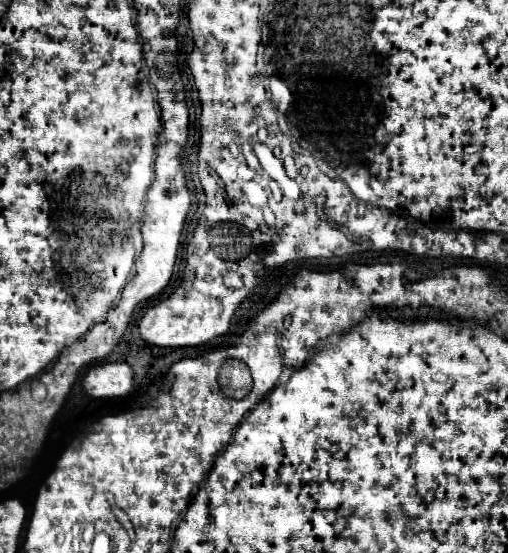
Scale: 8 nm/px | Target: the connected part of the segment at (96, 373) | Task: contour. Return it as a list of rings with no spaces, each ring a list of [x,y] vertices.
[[[95,363],[83,379],[83,389],[95,399],[125,397],[133,391],[133,371],[127,363]]]

